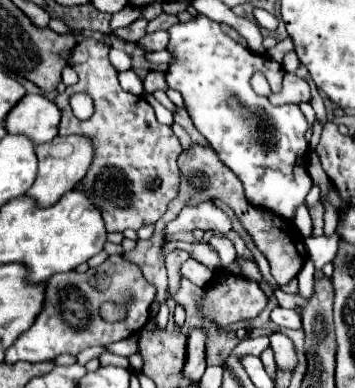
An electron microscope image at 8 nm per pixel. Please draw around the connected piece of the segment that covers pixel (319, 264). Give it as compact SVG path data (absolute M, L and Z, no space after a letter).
M333 233L331 237L309 237L305 239L305 247L307 247L307 257L313 261L315 269L323 269L325 263L333 261L333 255L337 255L337 233Z

